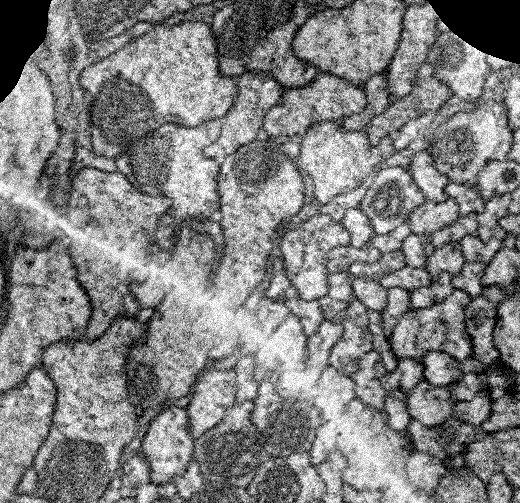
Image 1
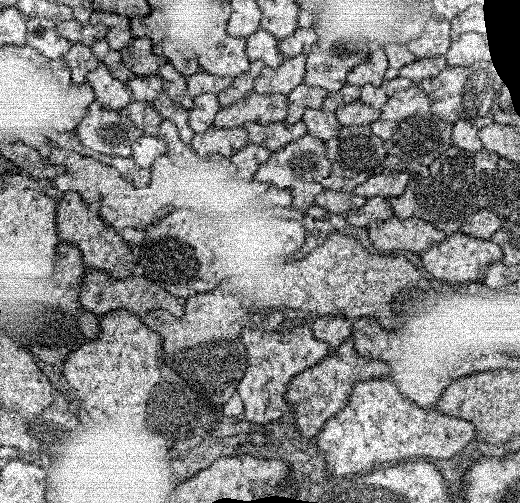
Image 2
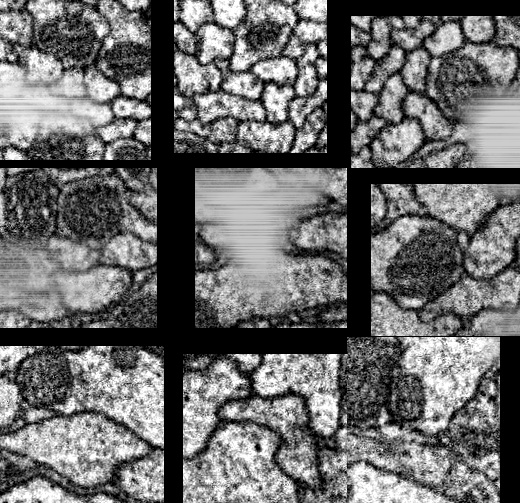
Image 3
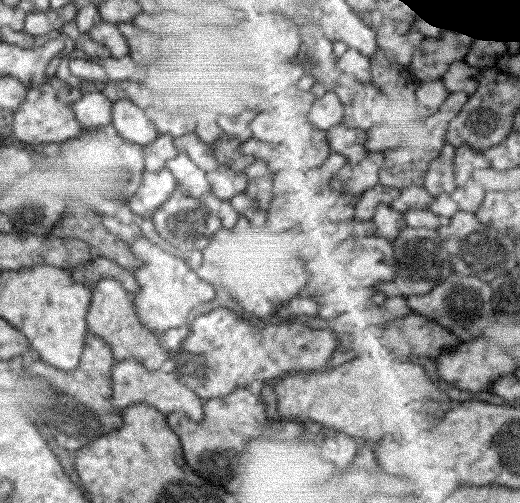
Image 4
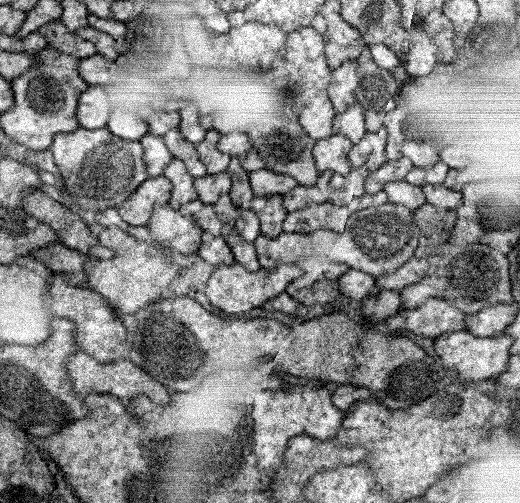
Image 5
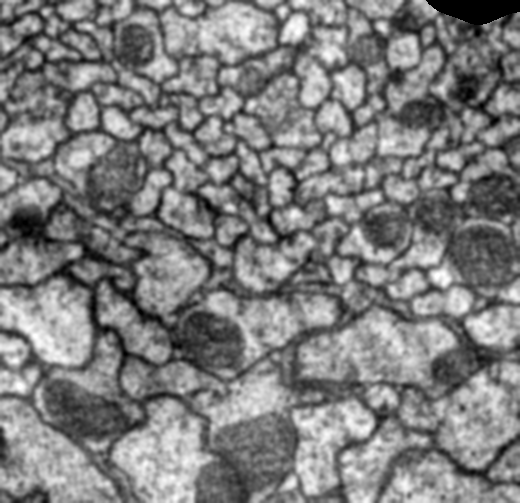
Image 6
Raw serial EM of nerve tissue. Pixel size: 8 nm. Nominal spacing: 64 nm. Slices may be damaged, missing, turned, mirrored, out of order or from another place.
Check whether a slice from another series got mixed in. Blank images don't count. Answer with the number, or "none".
none

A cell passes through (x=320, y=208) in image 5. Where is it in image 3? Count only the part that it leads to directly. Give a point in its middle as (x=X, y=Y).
(x=220, y=105)

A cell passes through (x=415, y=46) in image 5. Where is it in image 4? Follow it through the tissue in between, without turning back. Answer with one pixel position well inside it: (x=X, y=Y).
(x=430, y=96)

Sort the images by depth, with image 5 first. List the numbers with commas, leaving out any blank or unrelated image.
5, 3, 6, 2, 1, 4

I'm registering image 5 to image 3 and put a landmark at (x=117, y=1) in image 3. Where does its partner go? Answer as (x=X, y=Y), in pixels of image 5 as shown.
(x=439, y=67)

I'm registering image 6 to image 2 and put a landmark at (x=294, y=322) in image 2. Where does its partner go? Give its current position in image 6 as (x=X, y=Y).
(x=343, y=394)

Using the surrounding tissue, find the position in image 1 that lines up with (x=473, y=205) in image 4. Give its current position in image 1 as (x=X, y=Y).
(x=323, y=494)

